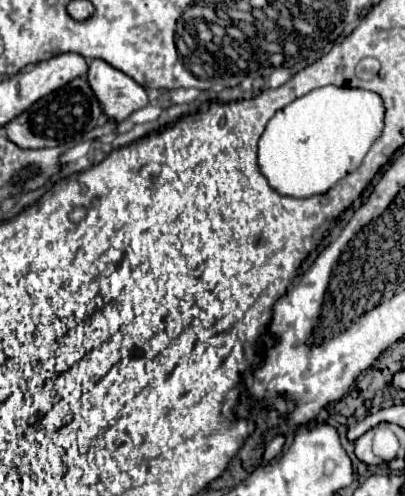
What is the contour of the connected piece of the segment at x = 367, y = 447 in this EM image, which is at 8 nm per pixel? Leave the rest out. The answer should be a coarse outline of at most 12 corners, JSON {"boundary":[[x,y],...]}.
{"boundary":[[372,432],[354,442],[354,452],[364,464],[382,464],[372,454]]}

